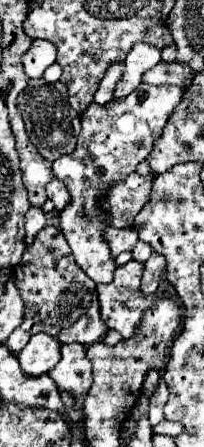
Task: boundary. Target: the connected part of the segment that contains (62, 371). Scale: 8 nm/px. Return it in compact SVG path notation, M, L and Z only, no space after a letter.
M61 344L61 360L51 372L47 372L63 392L71 392L75 398L75 408L83 414L83 400L87 390L93 384L91 360L87 358L87 350L83 344Z

